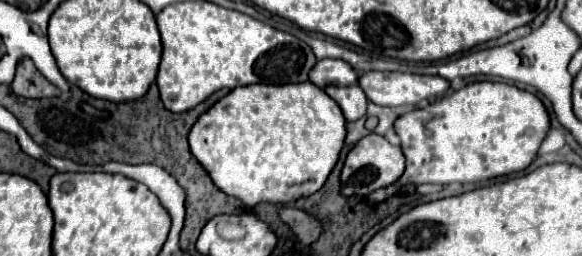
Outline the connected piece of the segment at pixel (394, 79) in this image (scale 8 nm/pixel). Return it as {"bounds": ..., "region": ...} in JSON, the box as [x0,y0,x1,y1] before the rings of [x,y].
{"bounds":[359,71,449,107],"region":[[[369,71],[361,75],[359,85],[369,101],[385,107],[417,105],[419,101],[439,97],[449,89],[449,81],[443,77],[395,71]]]}

